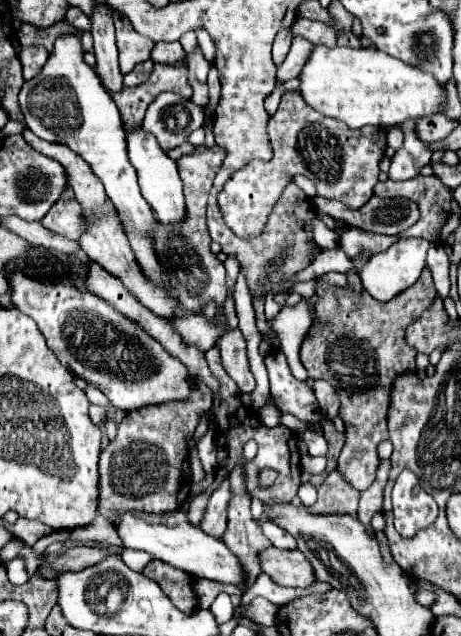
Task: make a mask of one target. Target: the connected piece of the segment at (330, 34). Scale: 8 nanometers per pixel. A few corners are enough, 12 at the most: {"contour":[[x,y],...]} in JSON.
{"contour":[[297,19],[293,37],[335,47],[337,33],[321,21]]}

